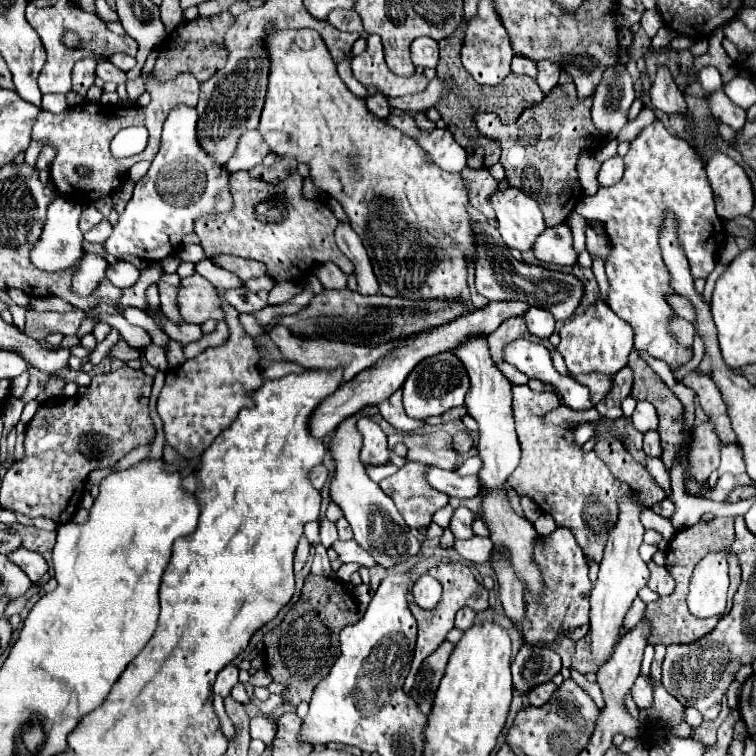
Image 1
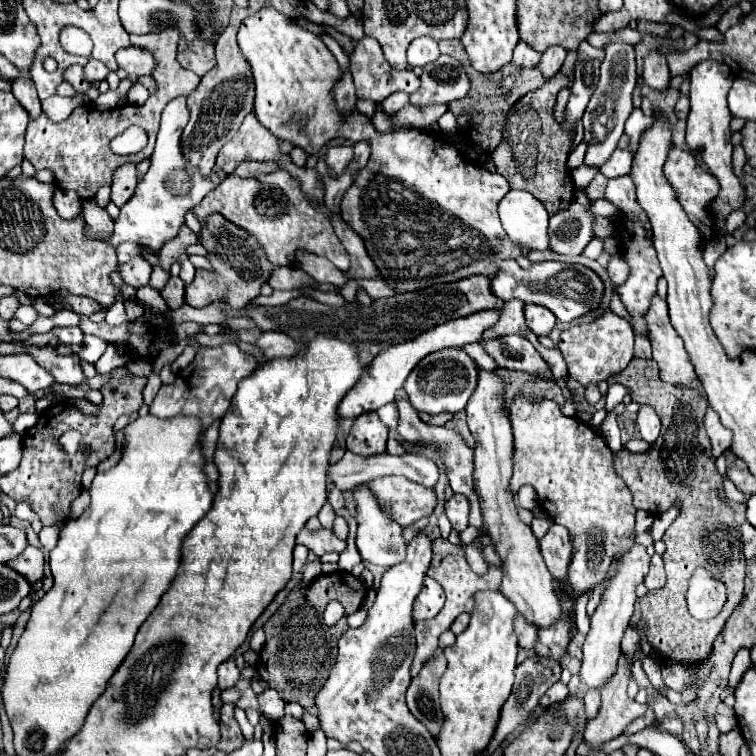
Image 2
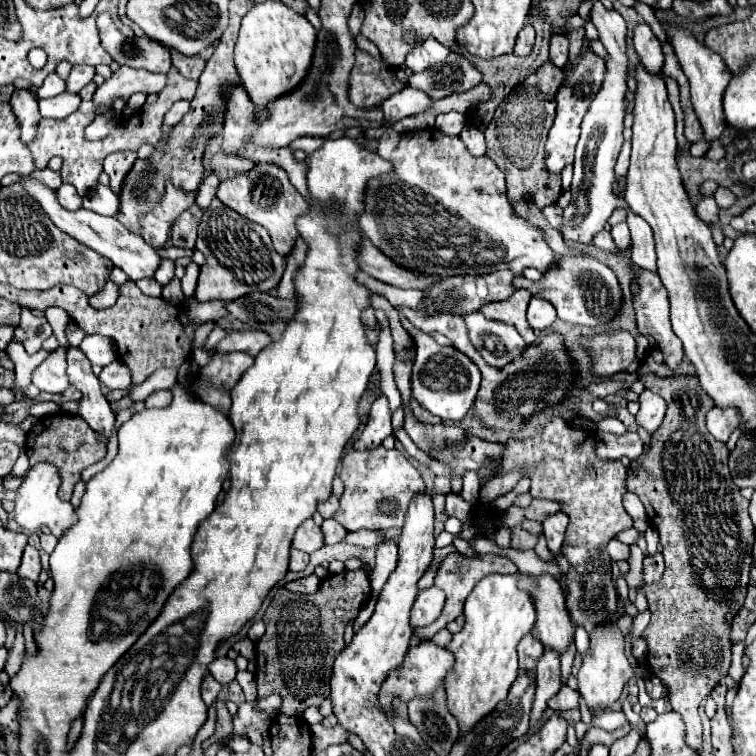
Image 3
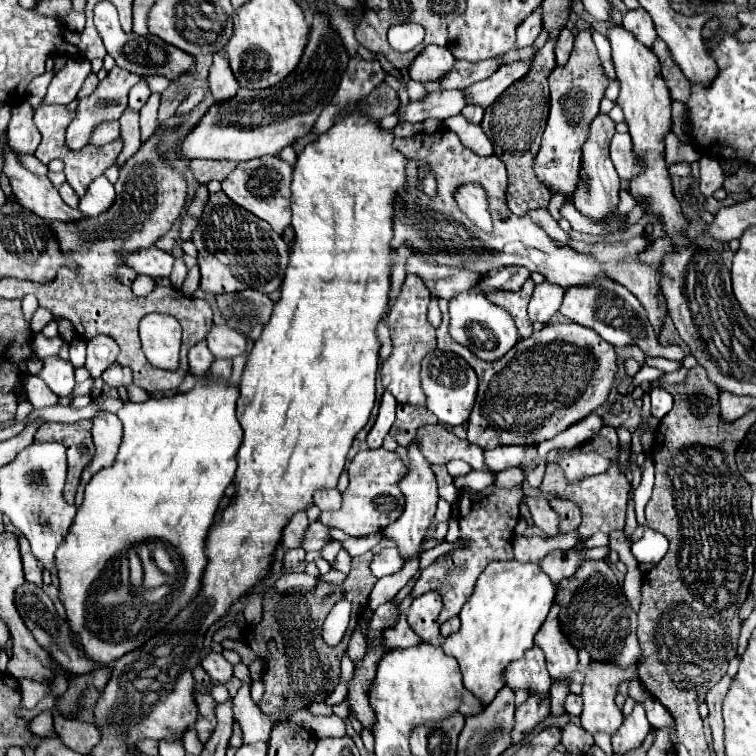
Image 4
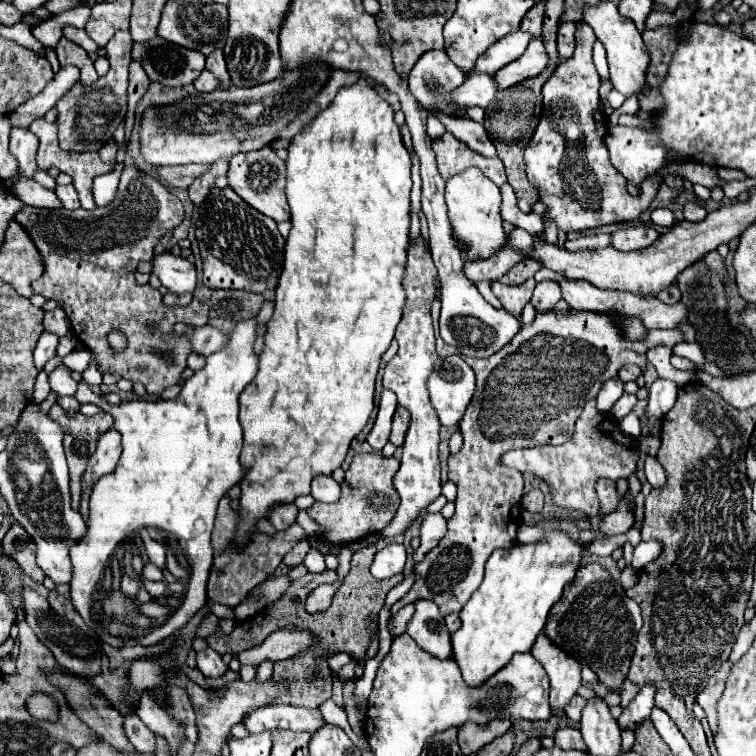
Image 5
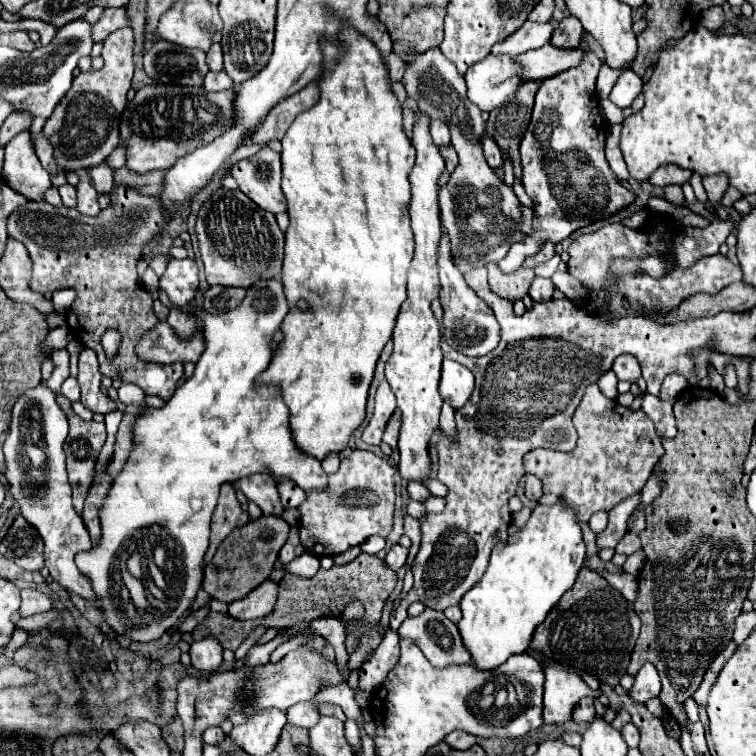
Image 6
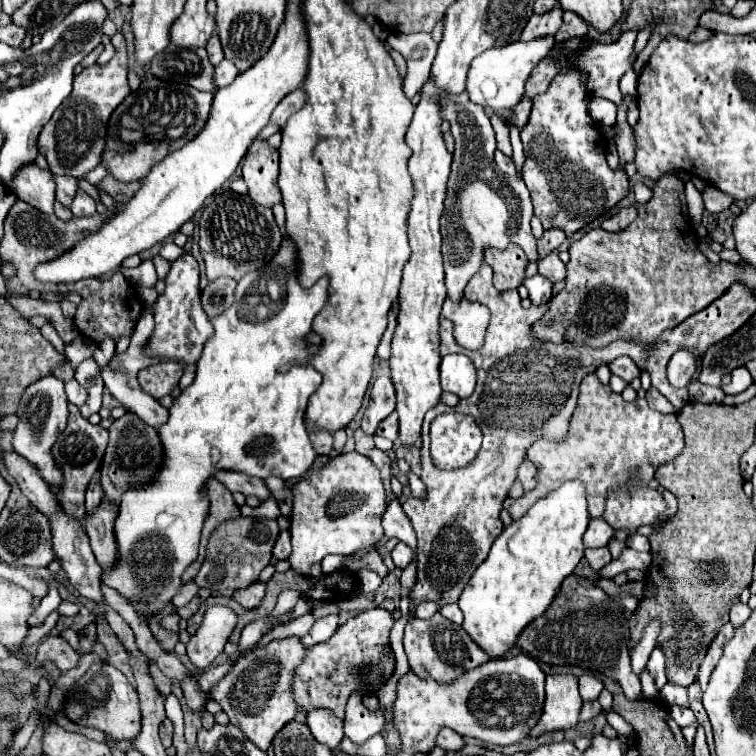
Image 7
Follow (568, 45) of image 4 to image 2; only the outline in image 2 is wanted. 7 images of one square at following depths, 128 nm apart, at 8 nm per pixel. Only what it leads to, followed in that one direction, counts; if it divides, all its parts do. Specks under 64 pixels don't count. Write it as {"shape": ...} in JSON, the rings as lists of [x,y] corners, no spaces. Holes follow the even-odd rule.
{"shape":[[[552,46],[552,48],[548,48],[548,50],[542,54],[542,60],[540,60],[540,64],[538,64],[542,76],[548,80],[548,78],[552,78],[554,74],[558,74],[564,58],[566,58],[566,50],[564,50],[562,46]]]}

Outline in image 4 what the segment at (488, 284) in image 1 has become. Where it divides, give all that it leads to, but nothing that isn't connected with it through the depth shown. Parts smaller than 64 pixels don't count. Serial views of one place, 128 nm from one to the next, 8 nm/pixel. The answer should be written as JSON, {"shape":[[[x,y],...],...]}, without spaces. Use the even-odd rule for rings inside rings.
{"shape":[[[598,278],[590,286],[570,286],[564,290],[564,300],[560,306],[562,316],[566,316],[570,322],[582,324],[598,336],[602,336],[612,346],[626,346],[626,344],[638,344],[646,356],[662,356],[670,360],[682,360],[684,352],[680,346],[660,346],[656,340],[656,334],[652,328],[646,328],[646,314],[642,304],[632,296],[622,284],[610,278]]]}

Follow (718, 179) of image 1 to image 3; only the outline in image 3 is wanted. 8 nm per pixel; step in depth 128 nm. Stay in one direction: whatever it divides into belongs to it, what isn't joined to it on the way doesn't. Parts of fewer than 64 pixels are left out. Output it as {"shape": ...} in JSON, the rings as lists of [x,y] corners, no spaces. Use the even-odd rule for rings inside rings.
{"shape":[[[672,28],[670,30],[670,42],[674,46],[674,52],[680,60],[680,66],[690,82],[690,100],[692,100],[692,106],[696,110],[696,116],[700,120],[700,126],[704,130],[704,136],[702,140],[698,140],[696,144],[690,144],[690,154],[692,156],[706,156],[706,152],[710,150],[710,142],[712,140],[718,140],[726,128],[726,120],[724,120],[724,108],[722,108],[722,96],[724,96],[724,90],[732,78],[732,72],[726,68],[724,60],[712,52],[710,48],[704,48],[704,44],[700,44],[692,34],[684,32],[684,30],[678,30],[678,28]]]}

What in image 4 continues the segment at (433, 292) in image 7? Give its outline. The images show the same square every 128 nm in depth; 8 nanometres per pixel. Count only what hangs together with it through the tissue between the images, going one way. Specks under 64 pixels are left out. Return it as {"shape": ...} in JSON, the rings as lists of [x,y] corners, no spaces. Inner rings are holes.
{"shape":[[[408,274],[400,290],[400,296],[388,316],[392,354],[382,364],[382,372],[380,372],[382,384],[388,392],[392,392],[396,400],[406,400],[412,406],[424,406],[424,392],[420,388],[420,362],[430,350],[436,348],[434,328],[426,320],[428,302],[430,302],[430,292],[428,288],[424,288],[424,282],[418,276]],[[412,442],[408,446],[408,456],[412,460],[410,464],[410,474],[404,476],[404,482],[400,482],[402,486],[402,494],[406,496],[406,508],[404,508],[404,514],[394,522],[390,524],[386,530],[384,530],[384,536],[388,540],[392,540],[398,550],[400,550],[400,556],[404,562],[408,560],[414,560],[422,554],[422,542],[428,534],[428,528],[430,528],[430,522],[434,518],[434,512],[436,512],[436,504],[438,504],[438,486],[436,486],[436,476],[428,464],[428,460],[422,456],[420,448],[418,448],[418,442]]]}

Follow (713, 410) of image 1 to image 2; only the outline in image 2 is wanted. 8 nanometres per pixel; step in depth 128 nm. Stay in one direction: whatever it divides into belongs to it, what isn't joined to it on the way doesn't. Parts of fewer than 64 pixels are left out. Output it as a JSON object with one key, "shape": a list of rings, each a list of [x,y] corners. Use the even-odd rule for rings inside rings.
{"shape":[[[658,296],[652,298],[652,306],[646,312],[646,322],[650,328],[650,342],[654,350],[654,360],[660,368],[660,378],[668,384],[690,386],[698,380],[698,374],[690,362],[682,338],[670,324],[668,304]]]}

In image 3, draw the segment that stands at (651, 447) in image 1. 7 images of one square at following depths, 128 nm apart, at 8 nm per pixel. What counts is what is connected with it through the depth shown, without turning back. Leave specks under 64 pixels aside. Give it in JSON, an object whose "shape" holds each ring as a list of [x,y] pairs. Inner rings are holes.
{"shape":[[[644,390],[640,394],[640,410],[636,414],[636,424],[640,428],[644,428],[646,432],[654,434],[658,430],[658,426],[662,424],[662,418],[664,418],[664,412],[666,412],[666,404],[660,396],[656,396],[654,392],[648,392]]]}

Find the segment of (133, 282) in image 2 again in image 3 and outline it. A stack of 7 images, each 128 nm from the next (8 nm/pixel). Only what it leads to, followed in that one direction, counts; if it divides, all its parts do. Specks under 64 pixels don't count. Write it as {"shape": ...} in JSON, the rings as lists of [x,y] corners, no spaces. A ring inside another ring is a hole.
{"shape":[[[22,176],[20,182],[24,184],[24,188],[28,188],[28,194],[40,202],[40,206],[44,208],[44,212],[50,216],[50,220],[52,220],[60,230],[64,230],[66,234],[70,234],[70,236],[76,238],[78,242],[90,246],[90,248],[96,250],[98,254],[110,258],[110,260],[114,262],[114,266],[122,268],[122,270],[128,274],[130,280],[136,282],[136,280],[152,278],[152,276],[154,276],[154,272],[156,272],[156,268],[158,268],[158,264],[160,264],[160,256],[156,254],[156,250],[154,250],[152,246],[148,246],[148,244],[142,240],[142,236],[130,232],[130,230],[128,230],[122,222],[118,222],[116,218],[100,216],[100,214],[96,214],[96,212],[92,212],[92,210],[86,210],[86,208],[74,210],[74,212],[64,210],[64,208],[58,204],[58,200],[56,200],[56,192],[50,190],[50,188],[46,188],[44,184],[32,180],[32,178]]]}

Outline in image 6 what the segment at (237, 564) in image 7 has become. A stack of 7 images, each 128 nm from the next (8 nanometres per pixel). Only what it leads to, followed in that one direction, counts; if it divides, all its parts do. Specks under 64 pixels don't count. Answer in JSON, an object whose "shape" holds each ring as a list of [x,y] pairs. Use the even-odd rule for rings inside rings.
{"shape":[[[262,516],[258,520],[248,522],[244,528],[236,528],[236,532],[232,532],[232,536],[228,536],[224,544],[220,544],[212,562],[206,564],[202,588],[212,598],[226,604],[248,596],[256,586],[268,580],[280,548],[288,540],[288,532],[290,532],[288,522],[282,518],[272,518],[272,516]]]}

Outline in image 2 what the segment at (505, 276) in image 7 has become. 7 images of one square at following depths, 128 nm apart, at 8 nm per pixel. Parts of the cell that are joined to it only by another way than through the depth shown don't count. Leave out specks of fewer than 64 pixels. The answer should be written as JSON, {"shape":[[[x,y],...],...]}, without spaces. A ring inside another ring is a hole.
{"shape":[[[510,300],[510,302],[504,302],[504,312],[500,312],[500,320],[488,328],[488,332],[484,332],[482,340],[494,340],[494,338],[500,338],[500,336],[506,336],[506,334],[522,334],[522,336],[528,336],[528,340],[534,344],[534,340],[538,340],[532,330],[526,326],[524,322],[524,302],[520,300]]]}

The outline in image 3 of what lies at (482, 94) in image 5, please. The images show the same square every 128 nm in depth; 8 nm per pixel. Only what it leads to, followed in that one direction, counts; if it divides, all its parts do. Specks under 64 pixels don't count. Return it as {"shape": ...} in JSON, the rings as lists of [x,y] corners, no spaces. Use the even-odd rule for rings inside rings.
{"shape":[[[408,86],[402,92],[392,94],[382,104],[382,110],[384,110],[384,116],[388,122],[396,122],[396,120],[402,120],[406,116],[414,116],[414,114],[424,112],[430,102],[432,100],[428,96],[424,96],[424,92]]]}

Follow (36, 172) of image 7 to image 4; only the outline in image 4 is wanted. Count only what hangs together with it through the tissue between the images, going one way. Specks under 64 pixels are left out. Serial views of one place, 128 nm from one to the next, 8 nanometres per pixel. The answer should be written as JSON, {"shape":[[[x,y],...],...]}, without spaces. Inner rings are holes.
{"shape":[[[28,102],[12,106],[12,120],[8,124],[8,144],[18,154],[32,154],[40,144],[40,132],[32,116],[34,108]]]}

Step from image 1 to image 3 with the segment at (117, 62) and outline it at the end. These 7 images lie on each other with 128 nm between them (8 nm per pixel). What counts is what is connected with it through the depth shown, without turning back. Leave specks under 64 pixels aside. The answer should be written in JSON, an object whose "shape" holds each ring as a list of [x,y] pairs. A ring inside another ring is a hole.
{"shape":[[[108,14],[98,16],[98,28],[106,52],[120,64],[166,74],[170,70],[170,52],[150,38],[124,38]]]}

